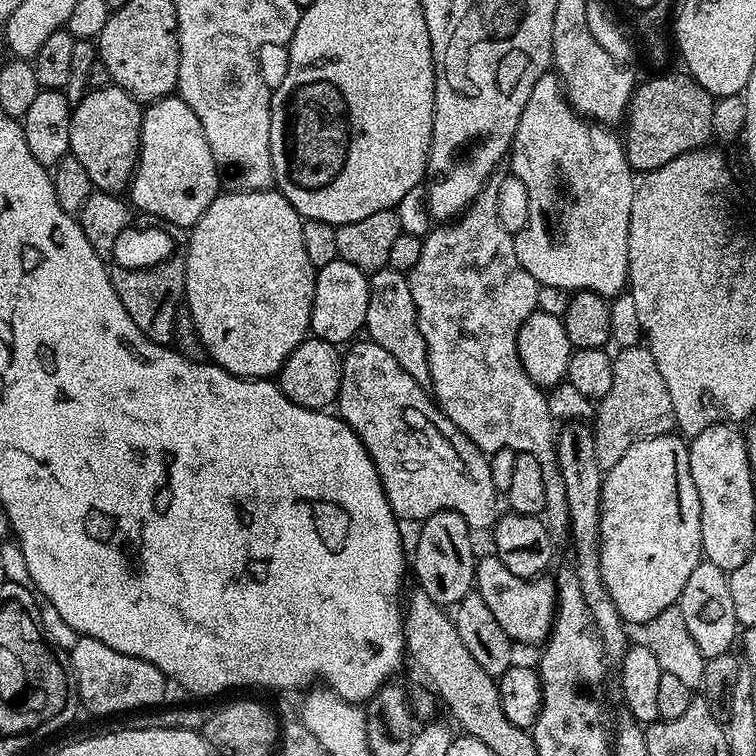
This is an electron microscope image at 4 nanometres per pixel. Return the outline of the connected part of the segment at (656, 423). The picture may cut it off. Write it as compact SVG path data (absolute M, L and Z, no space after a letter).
M646 346L619 349L612 364L613 385L594 408L594 450L602 470L612 468L634 442L651 436L667 436L676 428L674 402L670 402L670 390L662 382L662 373L651 350Z

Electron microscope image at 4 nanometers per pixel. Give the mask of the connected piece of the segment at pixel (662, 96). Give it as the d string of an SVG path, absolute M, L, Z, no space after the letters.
M668 72L636 85L626 113L628 129L622 132L624 152L633 173L658 170L658 166L666 166L682 154L703 149L707 145L704 143L713 139L714 97L693 76L680 72Z

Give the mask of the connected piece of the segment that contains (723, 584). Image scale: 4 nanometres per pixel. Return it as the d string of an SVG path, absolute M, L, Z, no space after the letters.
M701 559L700 564L694 566L686 586L682 586L678 607L682 610L682 619L686 621L694 643L698 650L702 650L705 658L723 658L733 651L732 644L734 648L738 640L738 625L728 573L711 564L709 560Z

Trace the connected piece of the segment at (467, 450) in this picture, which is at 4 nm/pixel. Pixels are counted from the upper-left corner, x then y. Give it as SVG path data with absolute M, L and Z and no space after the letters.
M358 340L345 351L342 359L343 376L336 404L344 404L344 409L338 415L356 431L366 446L393 514L401 521L422 522L435 512L457 512L473 531L491 529L498 519L498 493L487 455L446 418L429 389L414 382L414 378L410 378L410 374L406 374L406 370L402 370L402 366L382 346L369 340Z

